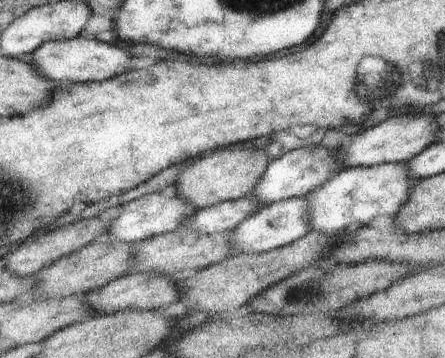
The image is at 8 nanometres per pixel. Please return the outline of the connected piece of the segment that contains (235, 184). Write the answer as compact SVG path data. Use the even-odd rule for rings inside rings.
M228 147L218 149L212 155L194 161L194 163L180 169L176 183L174 183L176 193L180 199L190 203L194 209L252 196L260 177L264 175L265 166L270 161L271 159L268 159L268 155L265 155L262 148L246 149L246 147L240 147L240 149L235 149Z

